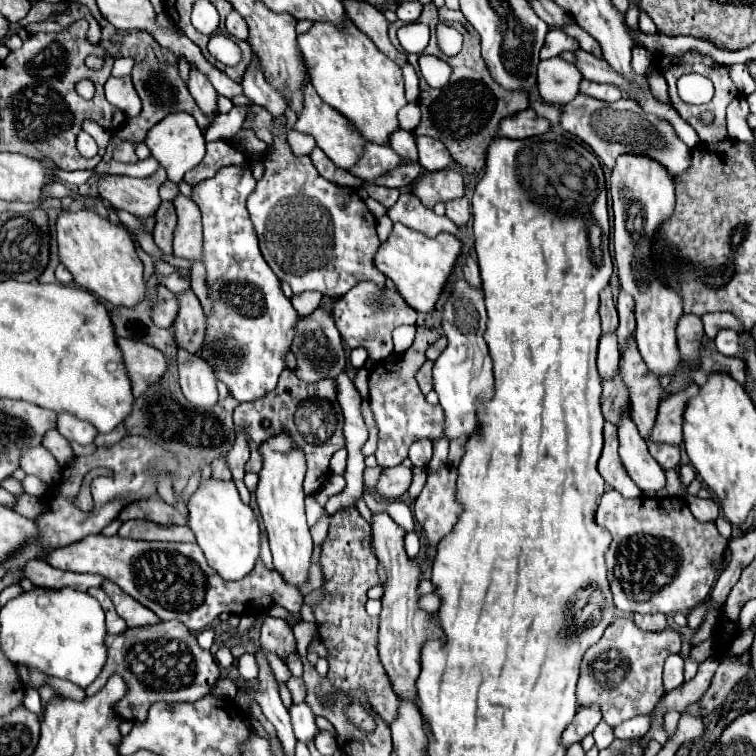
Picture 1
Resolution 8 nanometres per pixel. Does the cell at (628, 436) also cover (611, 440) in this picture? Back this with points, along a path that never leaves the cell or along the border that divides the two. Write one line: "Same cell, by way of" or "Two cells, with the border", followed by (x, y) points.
Two cells, with the border (618, 427), (621, 462), (629, 478), (635, 482), (640, 491), (644, 492), (644, 495)

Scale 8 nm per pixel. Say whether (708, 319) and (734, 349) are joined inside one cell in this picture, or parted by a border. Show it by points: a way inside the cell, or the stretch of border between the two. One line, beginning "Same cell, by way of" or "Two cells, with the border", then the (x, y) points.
Two cells, with the border (714, 340), (718, 336), (718, 333), (720, 331), (723, 331), (724, 329), (729, 329), (738, 332), (740, 335)

